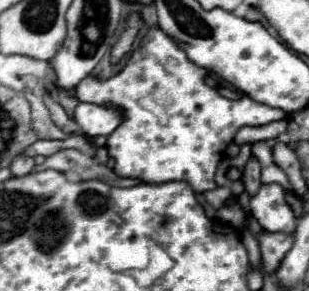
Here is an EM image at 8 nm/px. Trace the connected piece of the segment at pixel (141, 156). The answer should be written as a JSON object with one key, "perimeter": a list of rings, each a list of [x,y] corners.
{"perimeter":[[[153,27],[147,31],[147,35],[141,41],[141,47],[131,53],[125,67],[111,75],[109,79],[99,77],[85,77],[75,93],[81,103],[93,103],[101,107],[113,107],[123,113],[121,125],[107,137],[107,153],[115,161],[113,171],[119,177],[127,179],[139,179],[145,183],[165,183],[165,181],[187,181],[195,193],[205,193],[215,189],[215,173],[223,159],[221,153],[227,153],[227,147],[233,143],[235,133],[243,125],[267,125],[273,121],[289,119],[289,113],[283,109],[275,109],[263,103],[257,103],[249,97],[243,97],[239,101],[225,99],[215,89],[211,89],[205,83],[207,69],[195,65],[183,47],[169,37],[161,27]]]}

